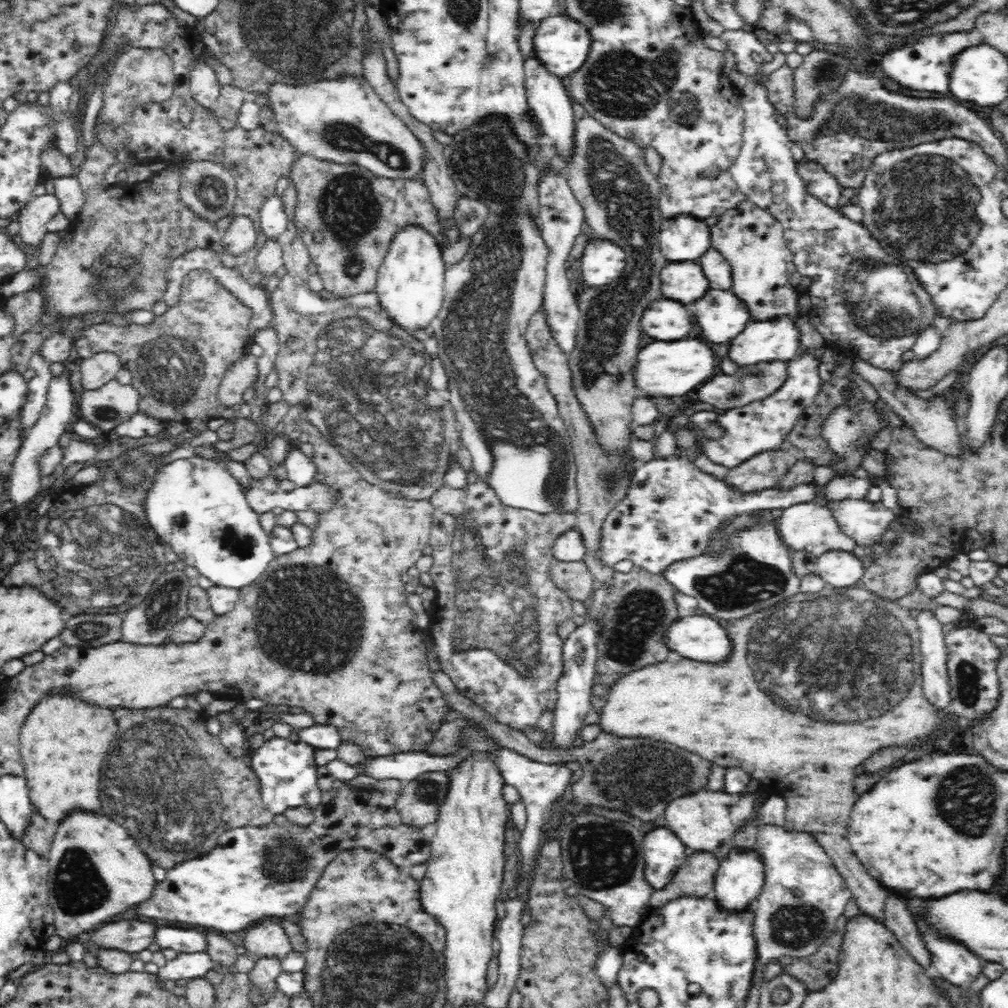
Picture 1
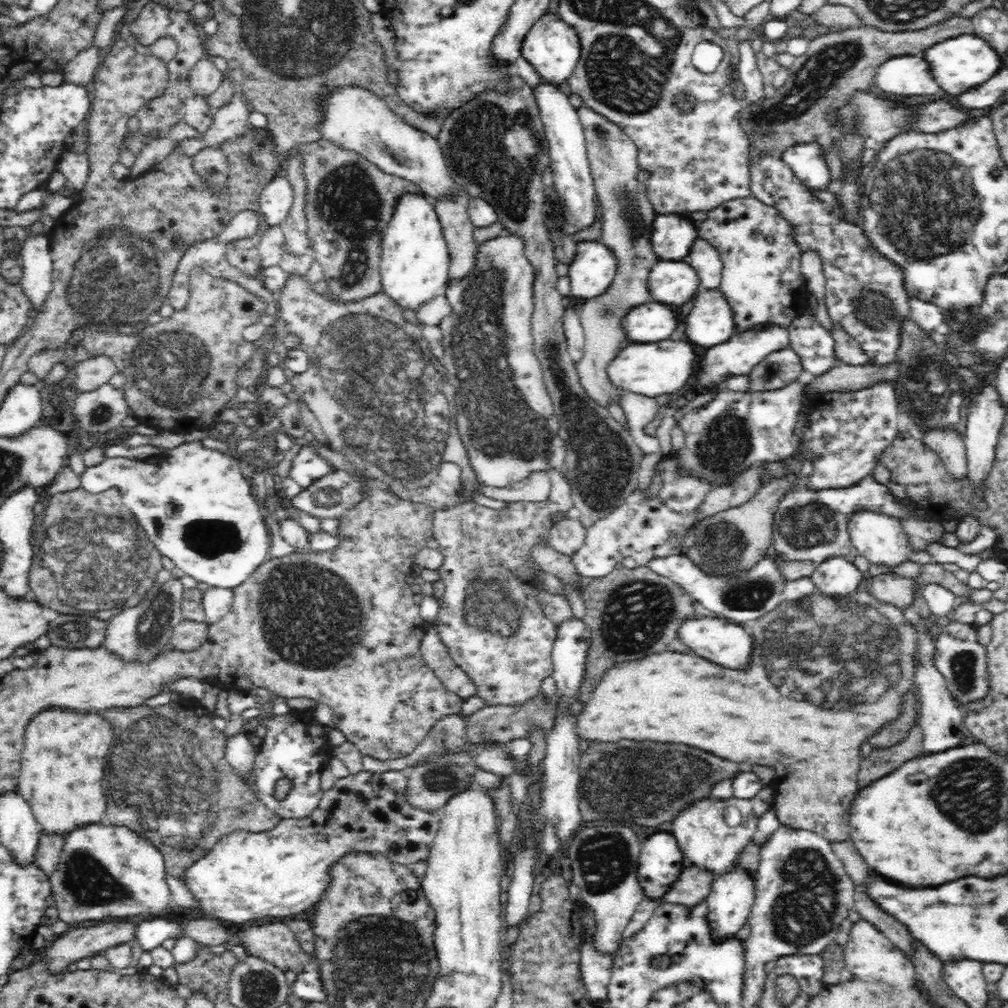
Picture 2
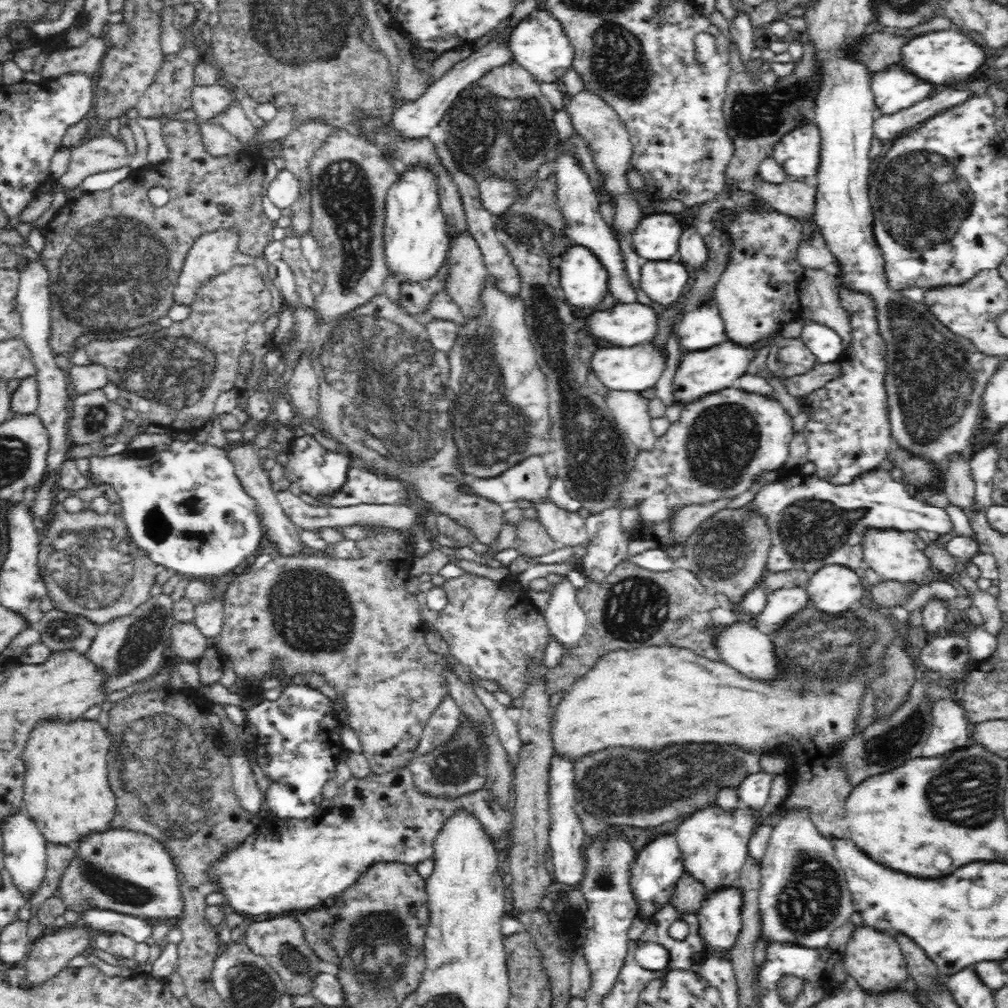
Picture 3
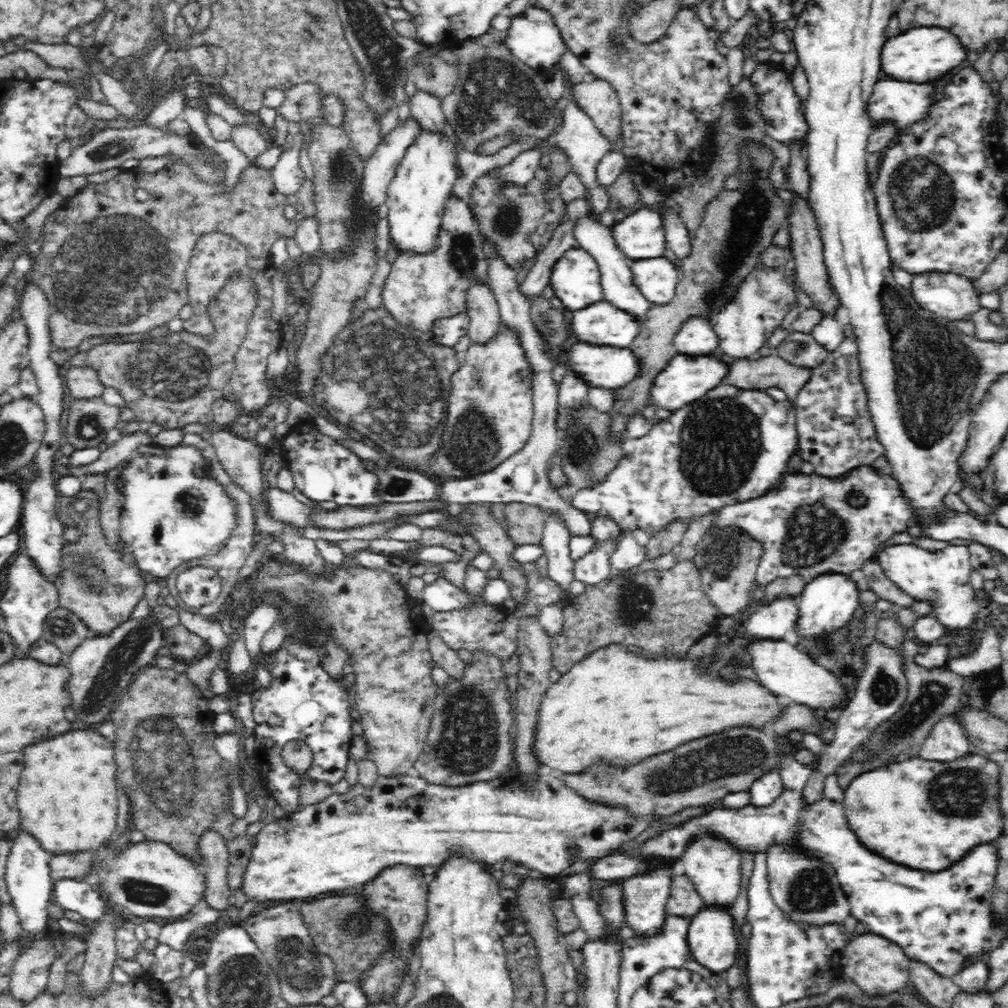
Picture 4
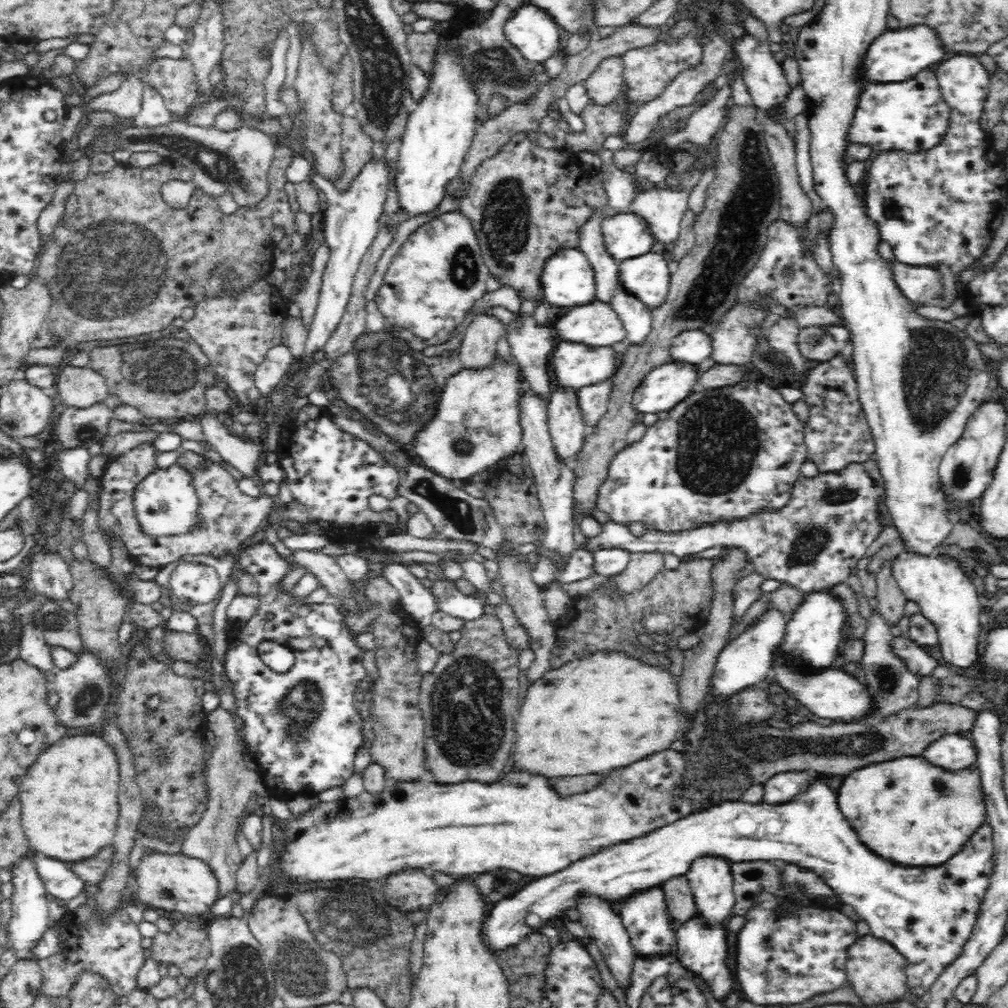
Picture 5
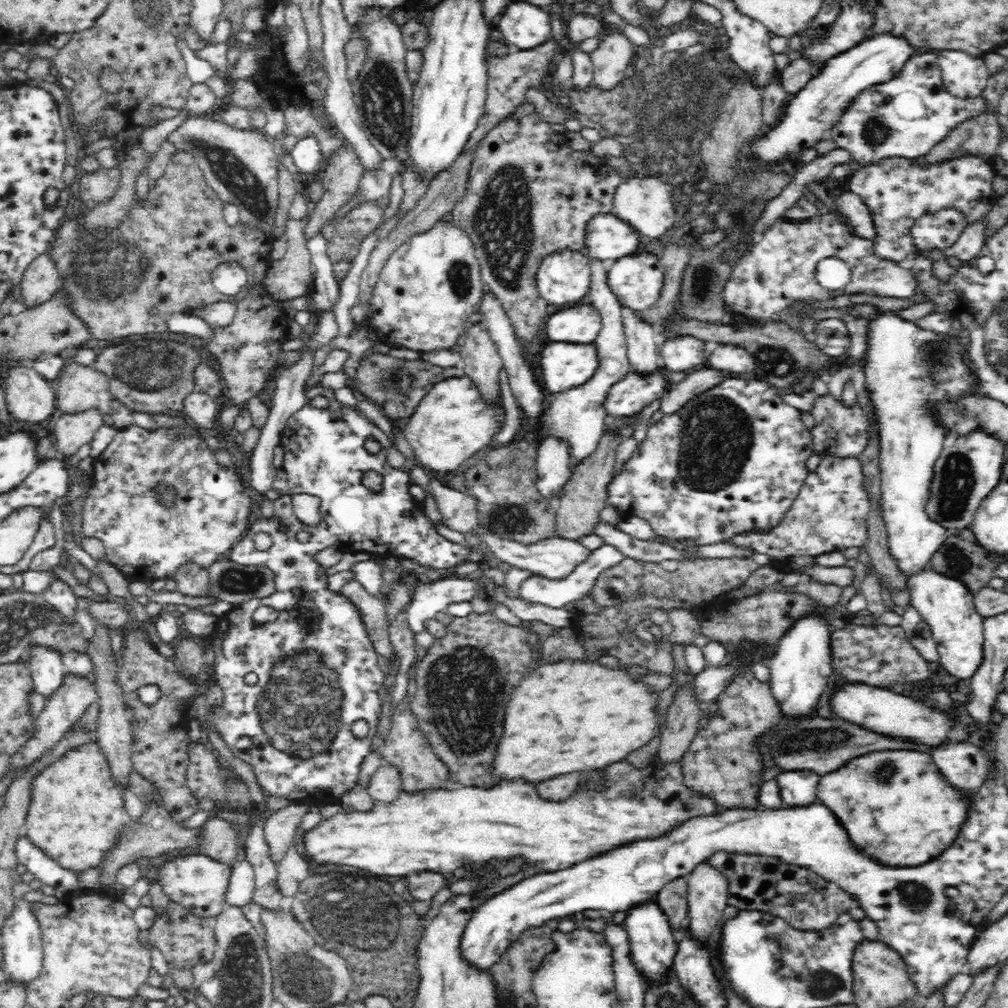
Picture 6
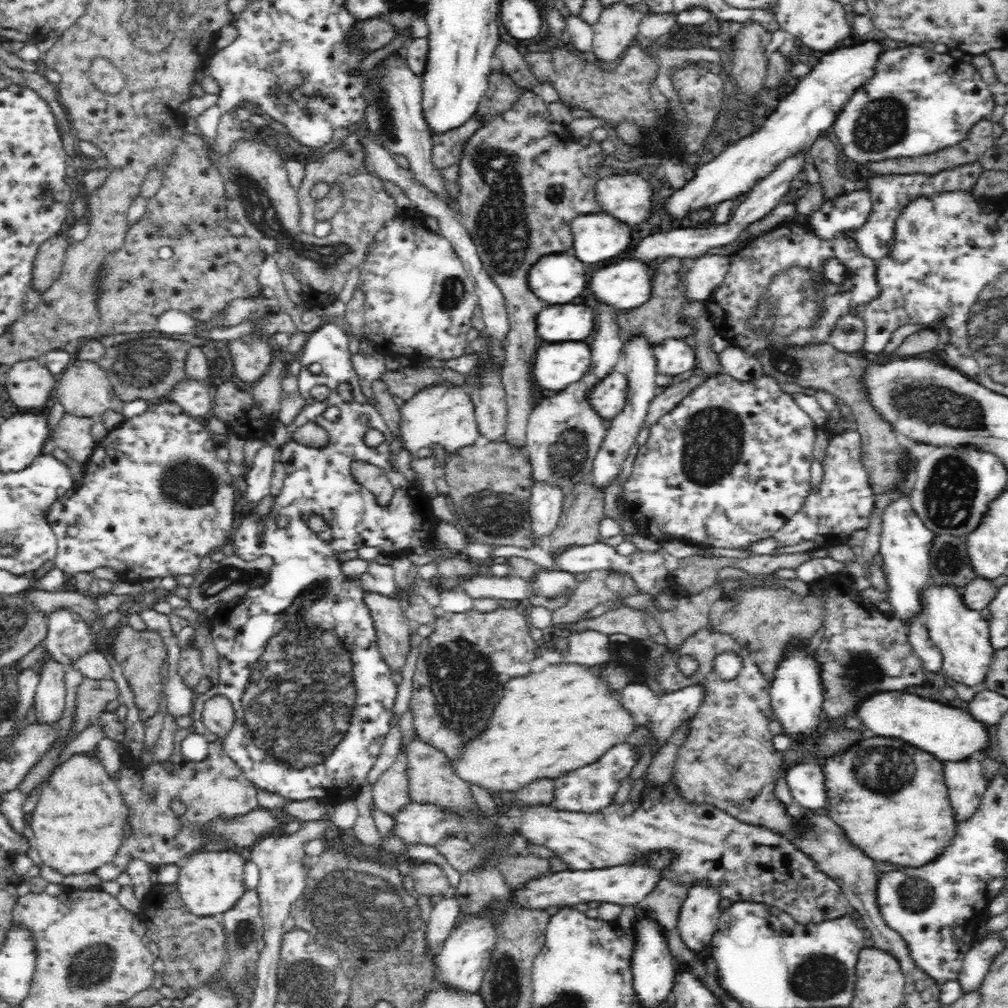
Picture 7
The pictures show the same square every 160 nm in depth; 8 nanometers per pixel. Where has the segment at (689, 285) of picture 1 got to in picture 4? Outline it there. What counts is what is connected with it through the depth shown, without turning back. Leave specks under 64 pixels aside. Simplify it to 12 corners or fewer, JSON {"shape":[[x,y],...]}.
{"shape":[[664,255],[631,261],[632,283],[647,302],[674,296],[679,272]]}

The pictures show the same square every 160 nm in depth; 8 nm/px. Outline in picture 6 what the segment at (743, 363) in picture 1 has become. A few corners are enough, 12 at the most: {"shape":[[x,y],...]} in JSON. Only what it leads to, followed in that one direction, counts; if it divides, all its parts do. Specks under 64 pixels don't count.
{"shape":[[661,370],[632,371],[610,386],[606,414],[628,417],[669,386]]}

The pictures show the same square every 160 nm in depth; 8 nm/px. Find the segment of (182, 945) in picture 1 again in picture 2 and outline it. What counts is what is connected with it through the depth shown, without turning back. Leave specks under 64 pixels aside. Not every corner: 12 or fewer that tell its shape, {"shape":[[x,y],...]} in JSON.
{"shape":[[138,917],[130,920],[143,951],[180,937],[175,921]]}

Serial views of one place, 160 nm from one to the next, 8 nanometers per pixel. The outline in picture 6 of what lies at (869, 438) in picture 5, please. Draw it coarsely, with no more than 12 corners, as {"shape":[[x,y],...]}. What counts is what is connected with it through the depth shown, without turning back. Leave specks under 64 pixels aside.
{"shape":[[830,395],[811,410],[814,450],[859,456],[868,421]]}

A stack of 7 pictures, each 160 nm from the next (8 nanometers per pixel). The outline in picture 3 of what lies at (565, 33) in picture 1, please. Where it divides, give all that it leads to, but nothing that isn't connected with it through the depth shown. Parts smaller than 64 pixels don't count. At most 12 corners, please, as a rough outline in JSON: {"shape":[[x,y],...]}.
{"shape":[[534,9],[509,51],[533,79],[558,82],[574,51],[558,20]]}

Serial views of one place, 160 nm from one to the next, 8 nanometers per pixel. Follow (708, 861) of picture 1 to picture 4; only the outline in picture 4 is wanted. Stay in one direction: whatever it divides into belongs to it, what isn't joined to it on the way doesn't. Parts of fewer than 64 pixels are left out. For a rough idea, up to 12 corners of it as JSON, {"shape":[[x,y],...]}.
{"shape":[[685,874],[670,880],[667,914],[692,918],[705,908]]}

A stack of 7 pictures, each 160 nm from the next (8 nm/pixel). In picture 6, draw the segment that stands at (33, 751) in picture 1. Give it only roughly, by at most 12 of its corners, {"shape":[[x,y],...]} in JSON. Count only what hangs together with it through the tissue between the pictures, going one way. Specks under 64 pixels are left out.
{"shape":[[95,741],[37,776],[25,834],[66,871],[131,823]]}

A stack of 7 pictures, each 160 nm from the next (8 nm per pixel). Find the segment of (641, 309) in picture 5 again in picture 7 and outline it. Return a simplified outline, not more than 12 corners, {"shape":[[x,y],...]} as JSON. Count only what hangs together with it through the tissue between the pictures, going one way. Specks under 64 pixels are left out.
{"shape":[[644,340],[624,350],[623,409],[593,461],[598,493],[619,478],[656,392],[655,356]]}

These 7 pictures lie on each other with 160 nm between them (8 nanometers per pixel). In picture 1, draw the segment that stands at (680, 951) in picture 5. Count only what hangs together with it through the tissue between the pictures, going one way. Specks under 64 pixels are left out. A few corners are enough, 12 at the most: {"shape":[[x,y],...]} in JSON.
{"shape":[[755,851],[722,860],[711,896],[725,914],[746,914],[763,886]]}

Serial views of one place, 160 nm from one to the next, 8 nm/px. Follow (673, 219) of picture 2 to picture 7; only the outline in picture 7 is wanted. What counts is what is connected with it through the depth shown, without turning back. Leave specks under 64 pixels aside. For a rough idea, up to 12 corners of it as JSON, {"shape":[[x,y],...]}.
{"shape":[[602,212],[570,220],[570,252],[596,264],[626,252],[627,223]]}

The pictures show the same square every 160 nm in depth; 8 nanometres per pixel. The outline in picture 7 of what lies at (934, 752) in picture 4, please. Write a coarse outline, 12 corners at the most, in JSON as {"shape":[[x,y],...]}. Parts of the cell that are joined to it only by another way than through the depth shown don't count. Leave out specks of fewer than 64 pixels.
{"shape":[[974,759],[945,763],[956,829],[982,806],[987,789]]}

